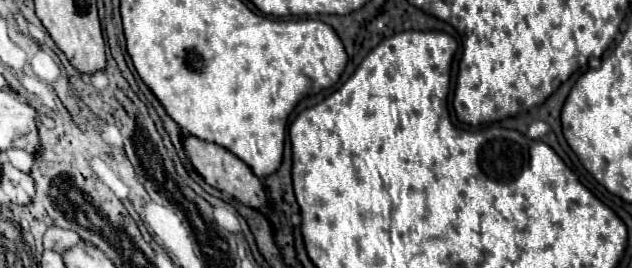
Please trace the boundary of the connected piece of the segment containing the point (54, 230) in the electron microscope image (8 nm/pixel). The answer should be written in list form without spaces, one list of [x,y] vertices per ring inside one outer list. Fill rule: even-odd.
[[[49,226],[43,236],[43,246],[49,250],[55,250],[55,252],[63,252],[79,242],[81,242],[81,238],[73,230],[65,230],[65,228],[57,228],[57,226]]]

